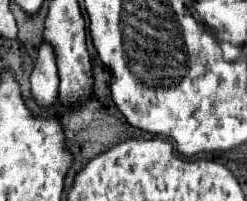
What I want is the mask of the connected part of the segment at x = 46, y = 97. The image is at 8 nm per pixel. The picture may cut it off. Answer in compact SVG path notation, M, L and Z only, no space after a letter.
M42 43L38 51L38 59L34 63L34 71L30 75L30 91L34 101L40 107L52 107L58 95L58 69L56 57L50 45Z

